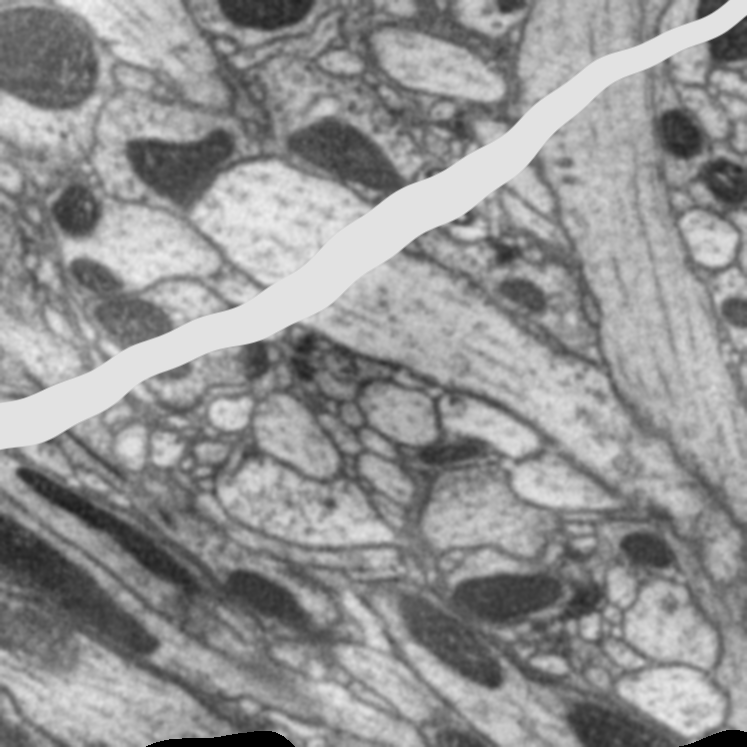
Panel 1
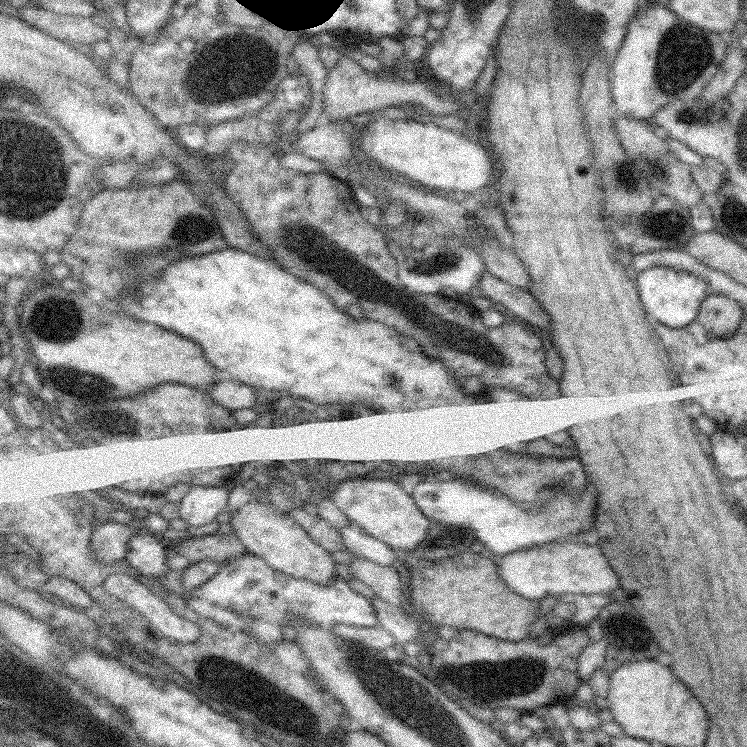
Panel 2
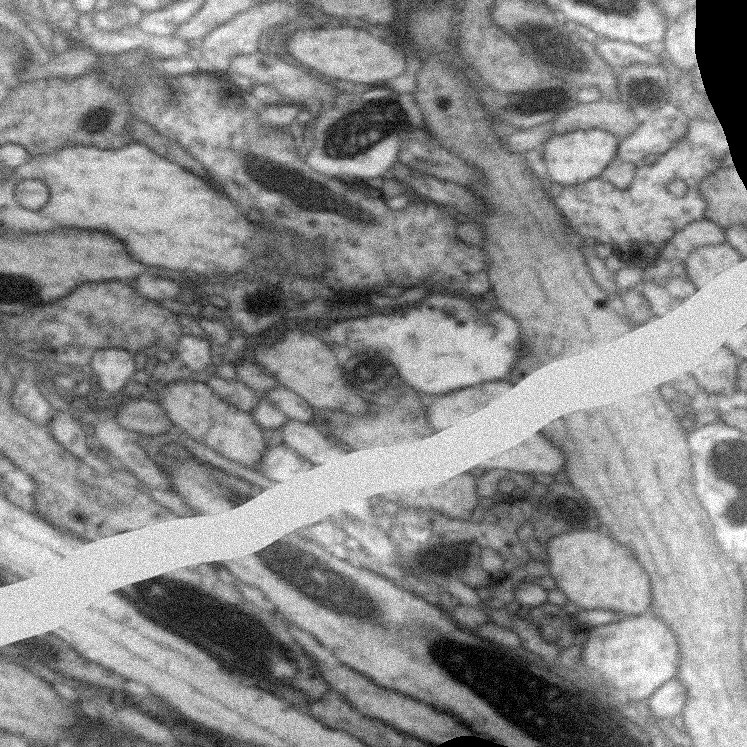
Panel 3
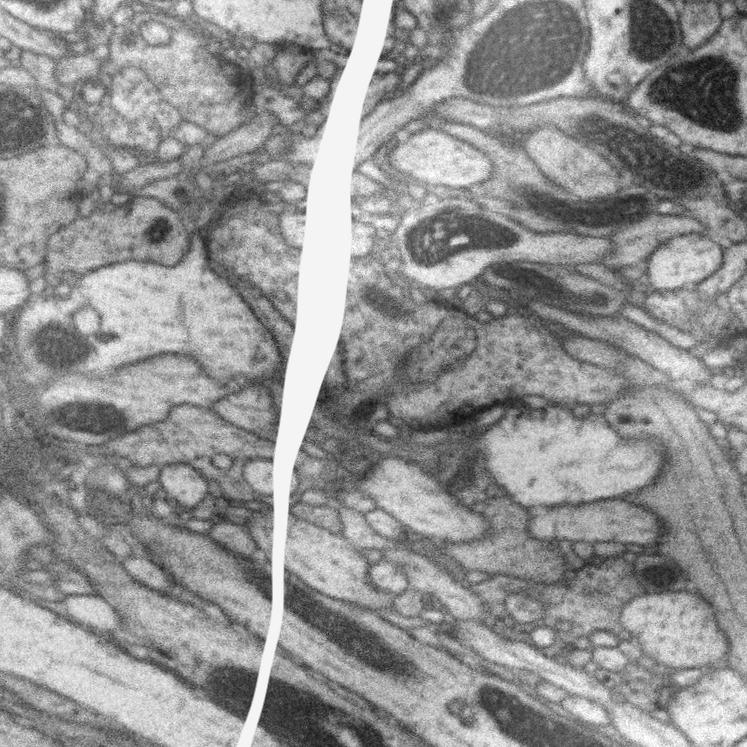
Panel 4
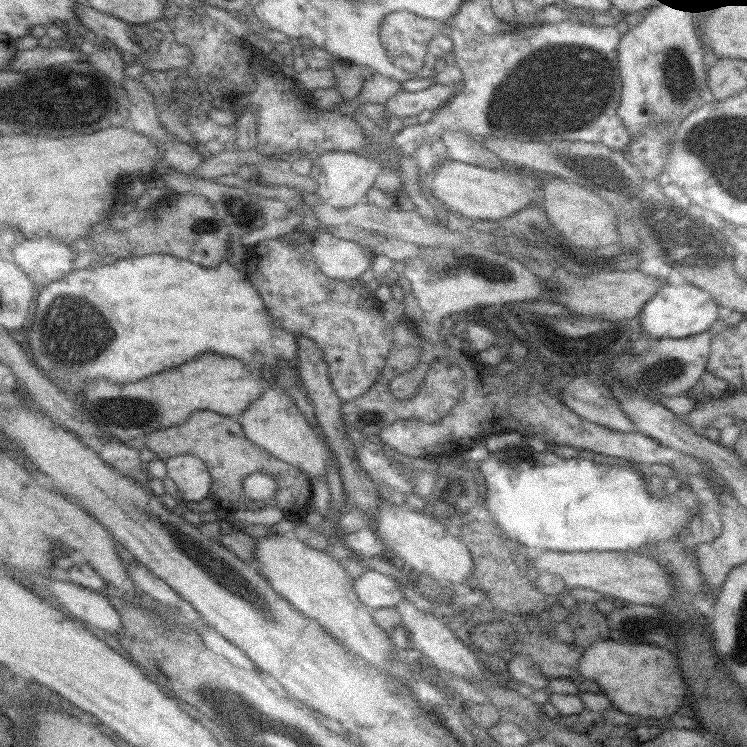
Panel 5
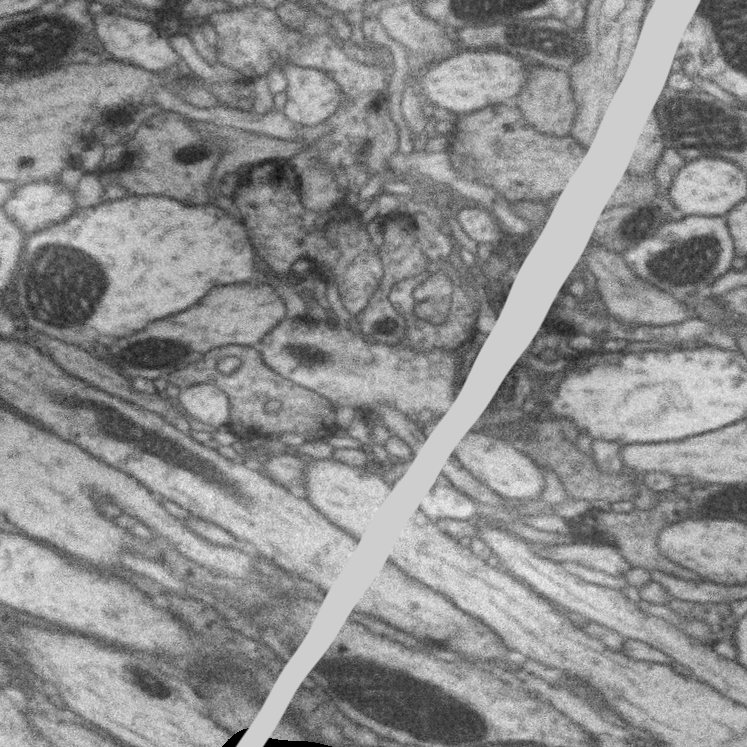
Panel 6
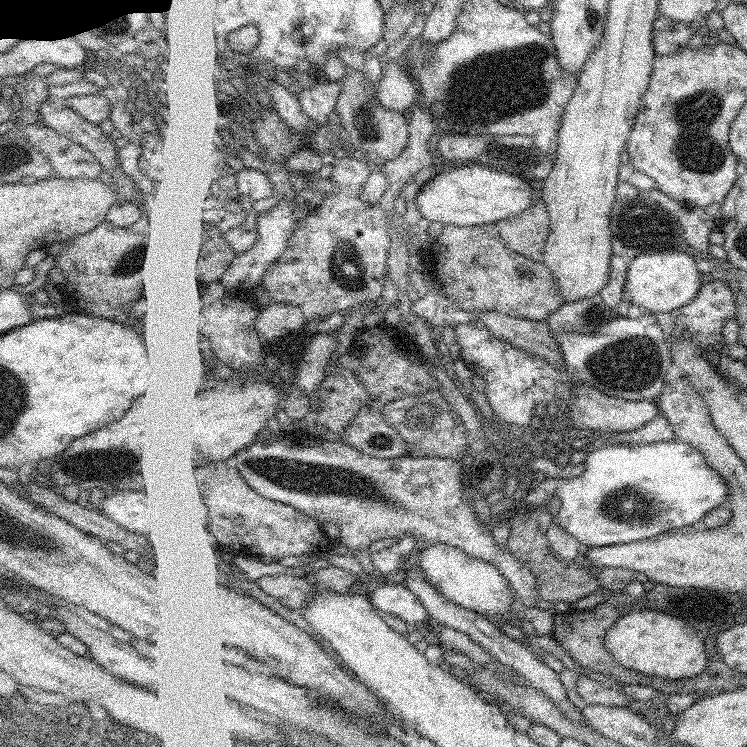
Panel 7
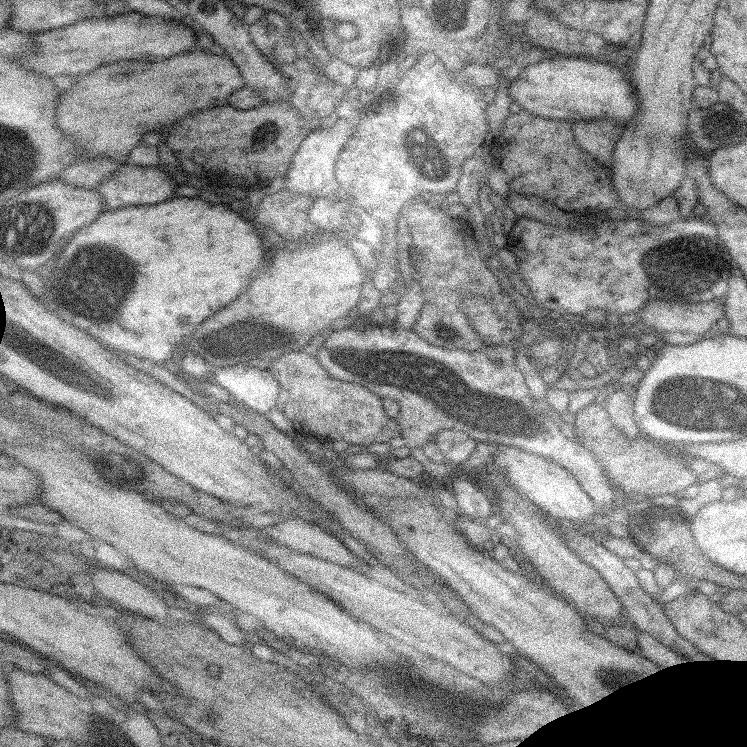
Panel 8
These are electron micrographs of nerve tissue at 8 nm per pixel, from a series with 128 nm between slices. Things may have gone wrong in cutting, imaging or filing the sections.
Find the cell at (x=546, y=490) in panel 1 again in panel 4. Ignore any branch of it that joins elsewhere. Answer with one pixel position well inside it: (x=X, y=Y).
(x=615, y=519)

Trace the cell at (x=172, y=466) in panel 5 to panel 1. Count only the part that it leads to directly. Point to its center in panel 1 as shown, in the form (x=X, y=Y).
(x=236, y=414)

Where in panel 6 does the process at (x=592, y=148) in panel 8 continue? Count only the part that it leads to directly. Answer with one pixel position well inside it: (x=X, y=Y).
(x=548, y=102)

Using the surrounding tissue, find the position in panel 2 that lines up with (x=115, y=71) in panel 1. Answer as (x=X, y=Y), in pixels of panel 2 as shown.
(x=79, y=173)

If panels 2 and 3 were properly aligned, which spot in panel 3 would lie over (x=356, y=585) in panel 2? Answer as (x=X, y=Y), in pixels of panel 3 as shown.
(x=268, y=443)

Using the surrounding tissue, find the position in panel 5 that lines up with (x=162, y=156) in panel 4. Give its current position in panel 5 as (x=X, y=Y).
(x=209, y=156)

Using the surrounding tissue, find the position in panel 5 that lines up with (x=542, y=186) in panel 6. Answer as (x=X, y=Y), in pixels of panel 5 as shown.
(x=558, y=309)

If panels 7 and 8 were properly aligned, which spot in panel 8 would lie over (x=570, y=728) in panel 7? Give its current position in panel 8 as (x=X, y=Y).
(x=642, y=625)

